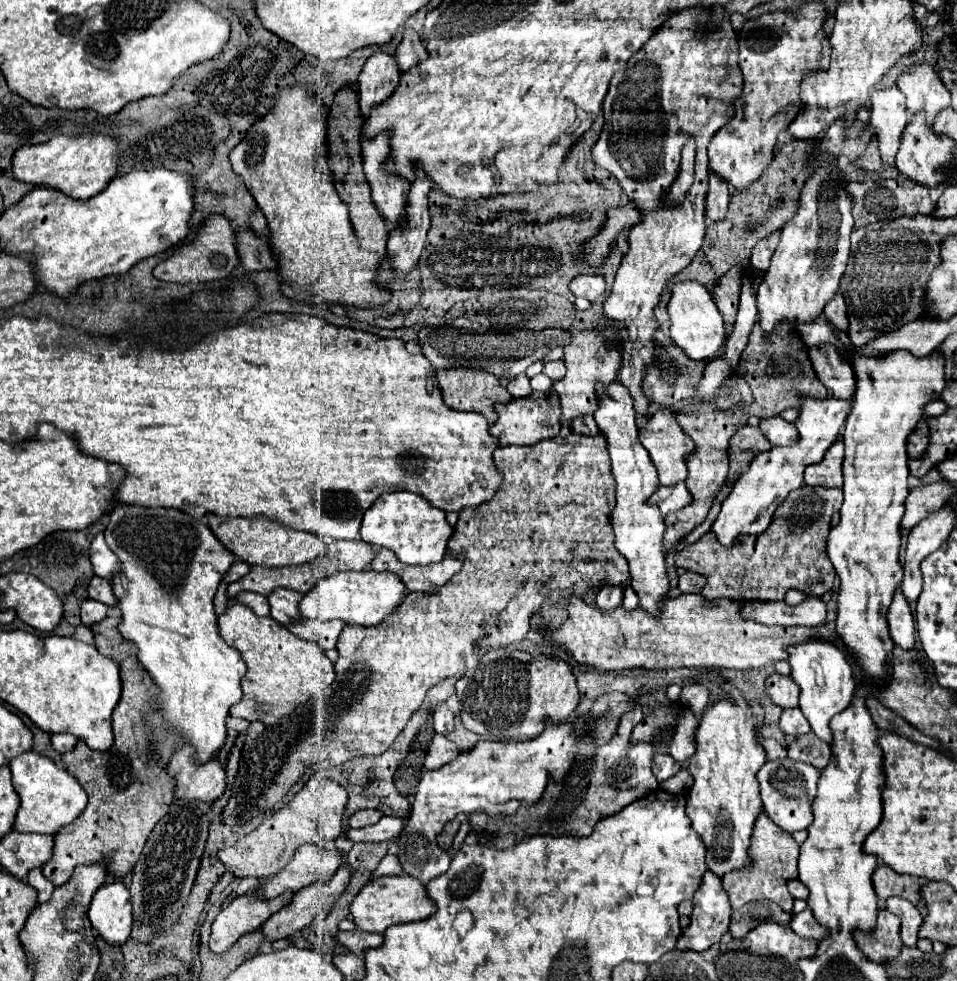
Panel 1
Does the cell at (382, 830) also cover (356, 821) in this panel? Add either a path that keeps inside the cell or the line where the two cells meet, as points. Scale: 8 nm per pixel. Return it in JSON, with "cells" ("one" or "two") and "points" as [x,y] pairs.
{"cells":"two","points":[[350,828],[366,828],[367,826],[379,822],[379,820],[381,820],[381,818],[384,815]]}

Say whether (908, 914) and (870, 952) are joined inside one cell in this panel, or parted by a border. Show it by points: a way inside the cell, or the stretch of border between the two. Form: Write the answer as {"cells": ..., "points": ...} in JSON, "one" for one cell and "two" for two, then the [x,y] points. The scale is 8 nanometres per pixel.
{"cells":"two","points":[[882,907],[886,911],[892,912],[895,916],[898,916],[898,919],[900,920],[900,935],[902,938],[902,943],[904,945]]}

